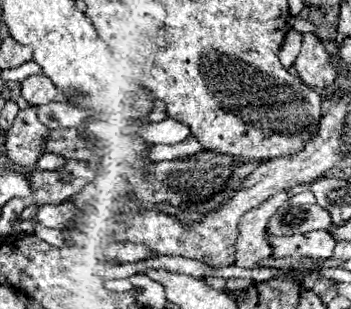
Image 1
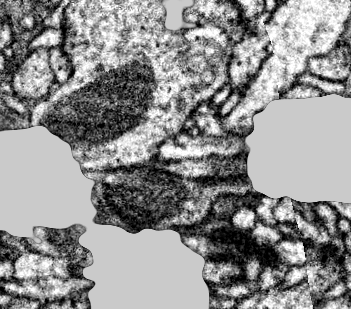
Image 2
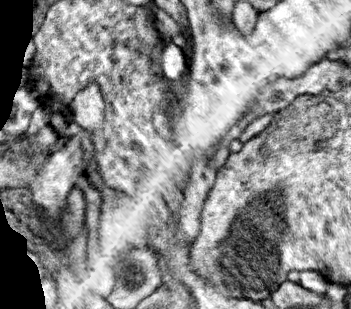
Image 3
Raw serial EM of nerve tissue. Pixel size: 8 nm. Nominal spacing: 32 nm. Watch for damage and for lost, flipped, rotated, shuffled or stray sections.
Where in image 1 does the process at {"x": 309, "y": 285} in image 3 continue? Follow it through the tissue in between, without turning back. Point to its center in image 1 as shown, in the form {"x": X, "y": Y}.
{"x": 290, "y": 48}

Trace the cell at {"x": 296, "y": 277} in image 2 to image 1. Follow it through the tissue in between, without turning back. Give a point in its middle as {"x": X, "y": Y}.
{"x": 53, "y": 237}

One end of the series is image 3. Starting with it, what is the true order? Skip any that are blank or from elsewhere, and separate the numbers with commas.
3, 1, 2

